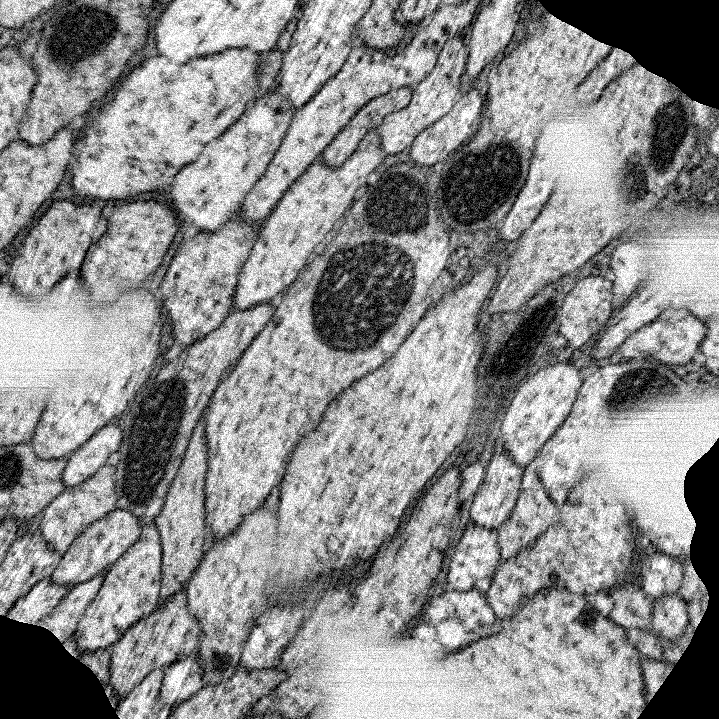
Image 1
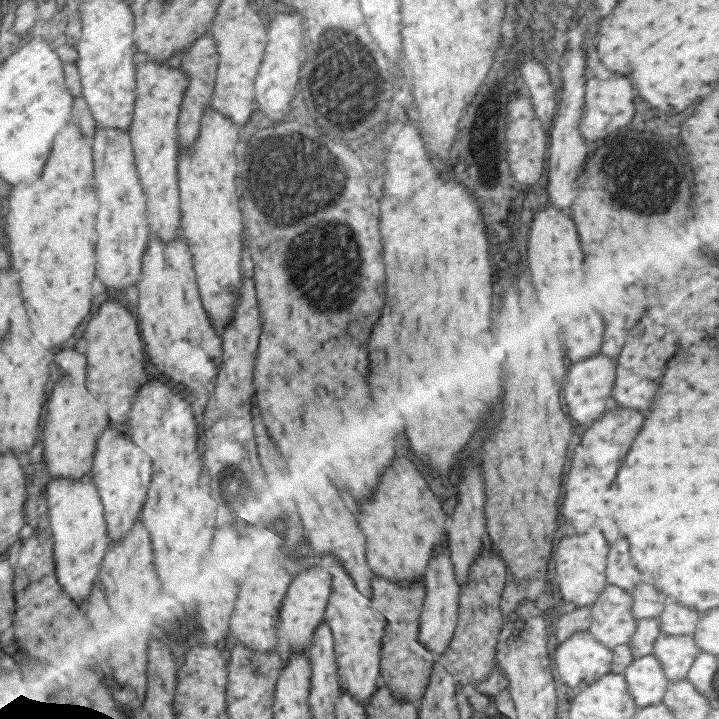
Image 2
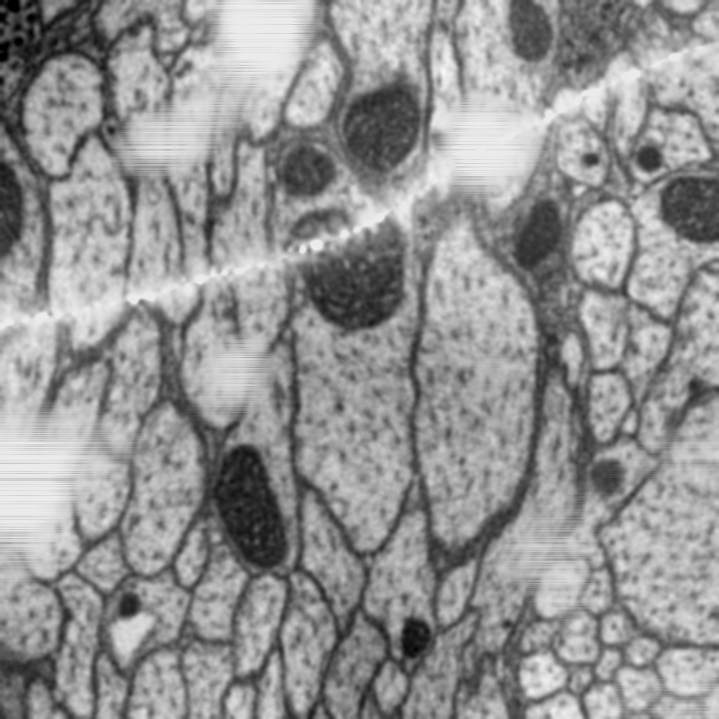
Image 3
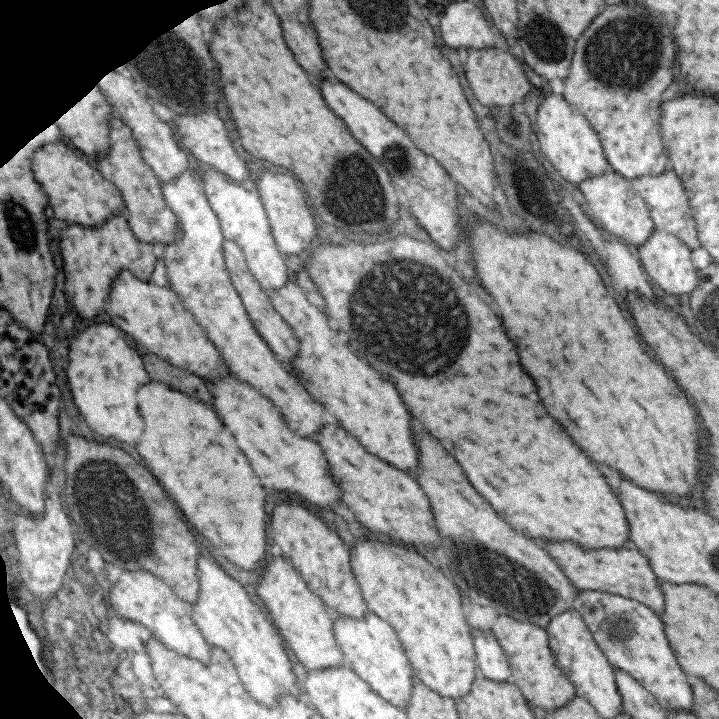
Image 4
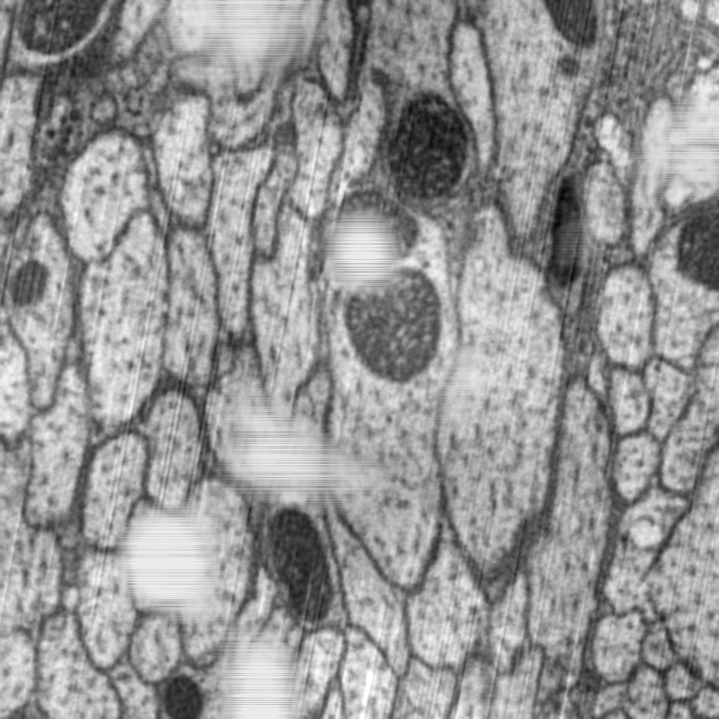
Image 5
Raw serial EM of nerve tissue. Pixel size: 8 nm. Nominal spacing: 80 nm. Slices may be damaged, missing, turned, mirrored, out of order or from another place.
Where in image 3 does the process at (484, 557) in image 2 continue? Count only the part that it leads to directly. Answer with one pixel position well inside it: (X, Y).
(431, 703)

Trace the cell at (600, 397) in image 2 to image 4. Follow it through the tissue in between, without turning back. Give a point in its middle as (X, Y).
(667, 259)

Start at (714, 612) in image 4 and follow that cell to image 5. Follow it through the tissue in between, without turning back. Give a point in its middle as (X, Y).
(426, 697)

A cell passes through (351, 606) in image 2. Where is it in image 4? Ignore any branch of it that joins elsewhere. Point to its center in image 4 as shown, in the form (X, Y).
(631, 635)

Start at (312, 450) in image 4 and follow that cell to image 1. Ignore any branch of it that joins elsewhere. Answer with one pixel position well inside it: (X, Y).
(207, 192)

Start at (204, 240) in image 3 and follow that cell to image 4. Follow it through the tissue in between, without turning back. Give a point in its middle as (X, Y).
(195, 264)

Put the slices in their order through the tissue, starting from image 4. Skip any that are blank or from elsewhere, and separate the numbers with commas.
4, 3, 1, 5, 2

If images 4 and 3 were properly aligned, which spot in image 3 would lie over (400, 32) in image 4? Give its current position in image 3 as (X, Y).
(525, 70)

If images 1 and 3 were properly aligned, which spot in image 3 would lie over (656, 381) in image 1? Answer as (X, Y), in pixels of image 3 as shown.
(694, 182)

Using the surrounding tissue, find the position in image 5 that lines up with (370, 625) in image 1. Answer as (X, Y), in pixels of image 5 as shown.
(581, 578)

